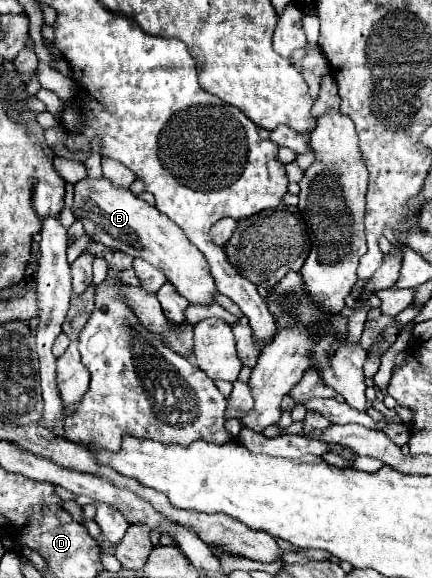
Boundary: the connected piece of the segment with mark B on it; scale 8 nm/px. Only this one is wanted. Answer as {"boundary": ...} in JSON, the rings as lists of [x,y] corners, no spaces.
{"boundary":[[[85,177],[75,183],[75,199],[73,199],[73,215],[85,227],[85,233],[111,249],[119,249],[131,257],[141,257],[155,267],[163,269],[167,279],[175,285],[175,289],[189,301],[189,303],[211,303],[215,283],[209,275],[209,267],[205,257],[193,247],[185,233],[169,221],[163,213],[155,207],[147,205],[143,199],[133,195],[125,187],[113,185],[105,177]]]}

